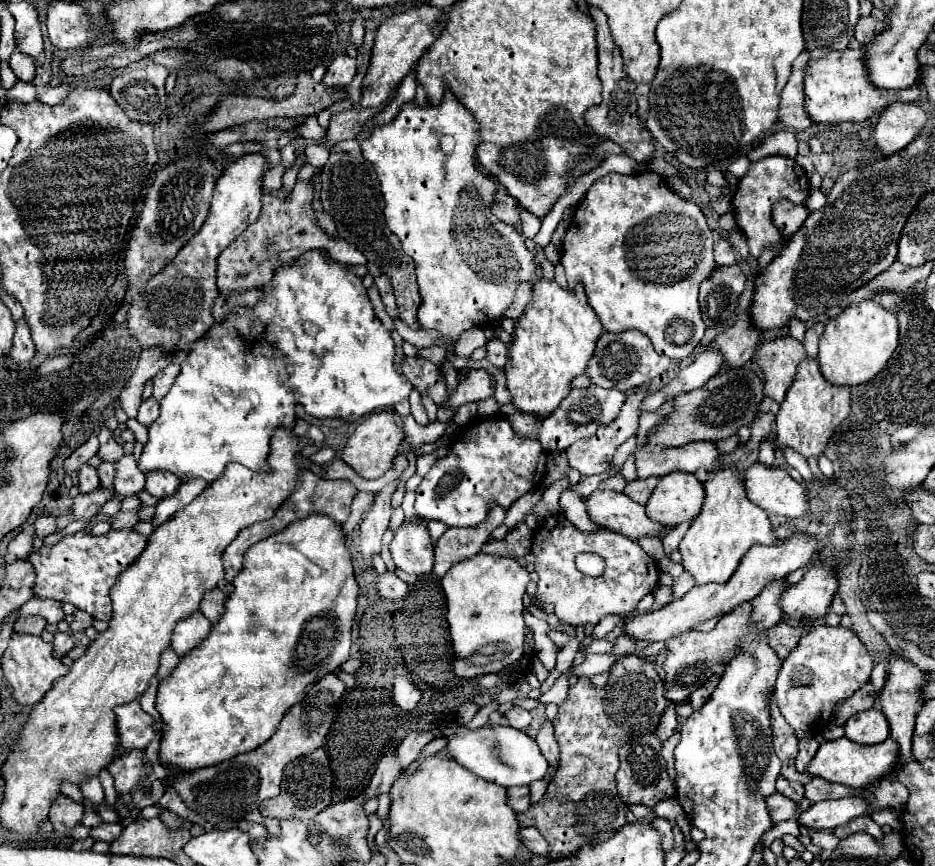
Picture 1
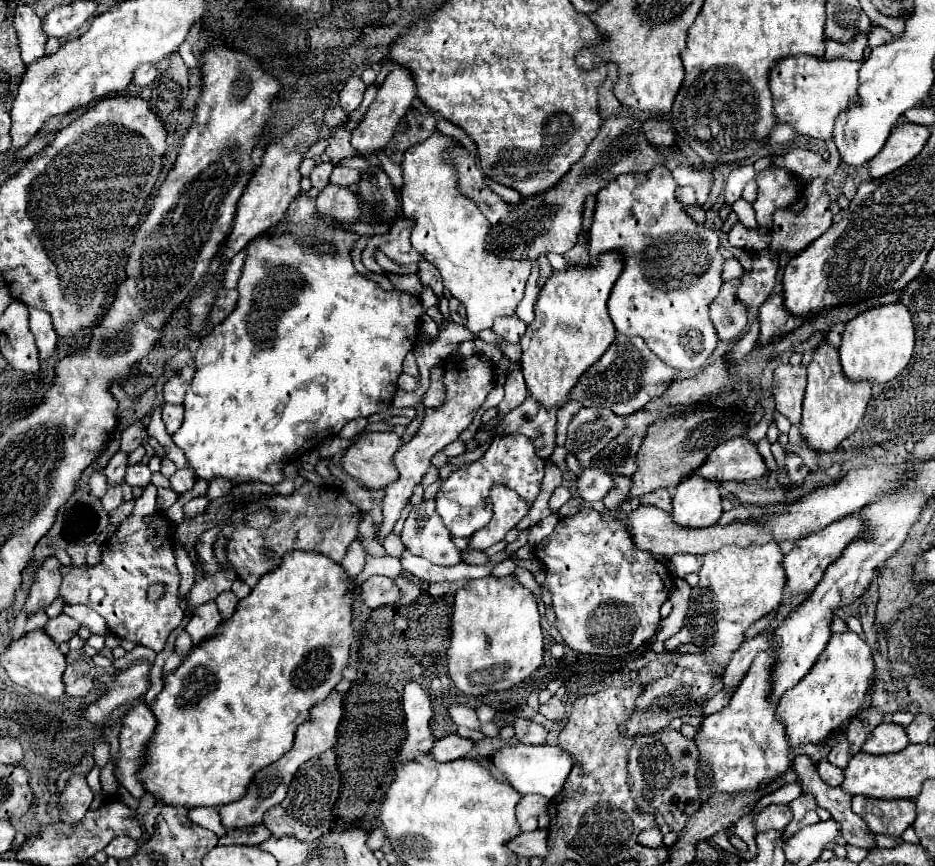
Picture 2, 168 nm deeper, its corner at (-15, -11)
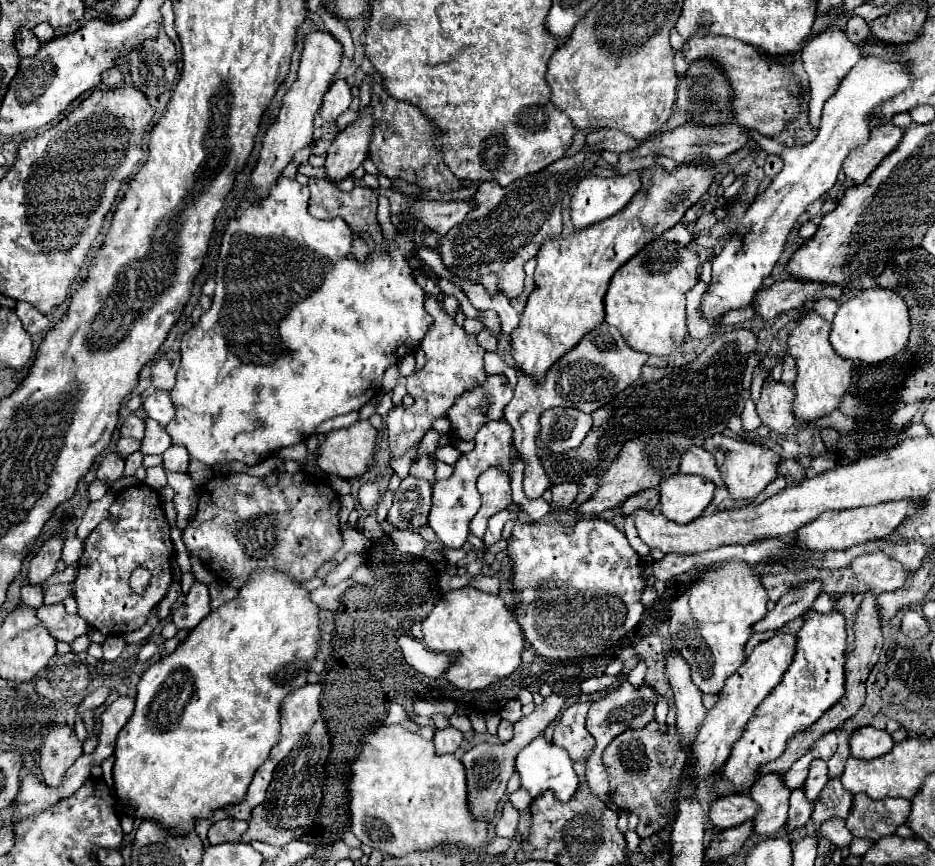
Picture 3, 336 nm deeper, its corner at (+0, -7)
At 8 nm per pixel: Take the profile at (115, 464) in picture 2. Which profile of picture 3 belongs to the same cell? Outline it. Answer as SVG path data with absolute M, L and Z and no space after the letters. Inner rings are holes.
M122 437L122 439L118 441L116 451L118 451L122 457L128 457L130 453L140 451L140 447L142 447L142 441L136 441L134 437Z

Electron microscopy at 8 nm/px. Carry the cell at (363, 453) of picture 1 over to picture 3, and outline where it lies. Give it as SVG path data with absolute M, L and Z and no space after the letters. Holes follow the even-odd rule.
M356 421L346 429L326 433L324 443L320 443L318 451L316 451L316 463L324 473L338 475L342 479L360 477L372 461L374 441L376 441L376 429L370 425L370 421Z

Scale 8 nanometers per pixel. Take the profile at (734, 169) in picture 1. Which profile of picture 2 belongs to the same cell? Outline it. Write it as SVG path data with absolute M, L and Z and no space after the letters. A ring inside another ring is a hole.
M751 165L737 167L735 171L731 171L731 175L727 177L727 183L725 183L725 201L735 203L741 197L743 187L753 179L755 179L755 169Z

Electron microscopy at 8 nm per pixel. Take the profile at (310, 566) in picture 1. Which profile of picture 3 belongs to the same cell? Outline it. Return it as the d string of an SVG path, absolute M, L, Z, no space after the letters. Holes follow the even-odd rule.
M258 571L258 573L252 573L252 577L248 577L248 581L242 585L238 597L234 597L232 601L224 603L220 609L216 609L208 617L204 617L188 633L188 637L176 647L174 653L160 657L154 665L150 665L138 683L136 709L116 739L116 751L114 751L116 763L114 763L114 771L112 771L116 813L120 813L120 809L122 809L124 813L128 813L134 819L156 821L158 825L164 825L170 833L184 835L186 831L192 831L196 827L196 821L210 819L214 815L214 811L240 803L246 797L248 785L252 783L252 777L254 777L258 765L266 761L270 749L279 741L282 699L292 689L298 689L306 683L308 665L310 665L310 661L316 659L316 653L320 649L320 627L318 625L320 625L318 607L312 605L308 591L300 589L300 583L288 579L288 575L284 575L280 571Z

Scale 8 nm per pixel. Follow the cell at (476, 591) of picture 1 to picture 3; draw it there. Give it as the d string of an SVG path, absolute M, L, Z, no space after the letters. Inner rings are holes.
M472 587L454 591L454 593L444 593L438 605L432 609L432 613L422 621L422 633L424 633L424 643L430 651L434 653L446 653L452 659L452 665L446 671L446 677L452 685L458 689L484 689L504 677L508 677L516 667L520 665L520 653L524 649L524 637L518 627L518 623L512 617L512 611L506 607L506 603L498 595L482 593Z

